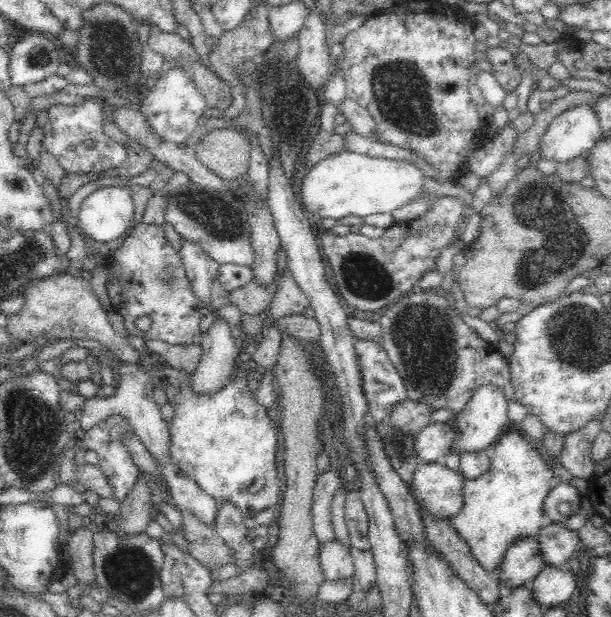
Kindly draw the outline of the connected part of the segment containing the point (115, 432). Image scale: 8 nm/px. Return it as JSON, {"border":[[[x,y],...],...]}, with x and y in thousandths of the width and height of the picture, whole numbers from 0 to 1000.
{"border":[[[183,671],[173,681],[162,684],[152,695],[142,697],[137,702],[136,713],[129,718],[137,728],[151,729],[160,736],[162,759],[177,773],[178,783],[190,797],[185,807],[196,815],[203,810],[203,804],[206,804],[206,797],[213,794],[216,784],[223,781],[227,765],[227,759],[201,718],[205,707],[209,703],[219,703],[211,681],[198,671]]]}

